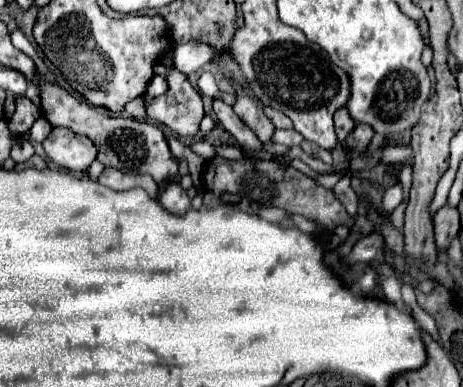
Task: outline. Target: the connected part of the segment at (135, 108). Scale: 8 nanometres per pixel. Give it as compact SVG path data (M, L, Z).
M136 98L136 100L130 100L124 108L128 112L128 116L132 118L138 118L138 120L146 120L146 108L144 108L144 100L142 98Z

